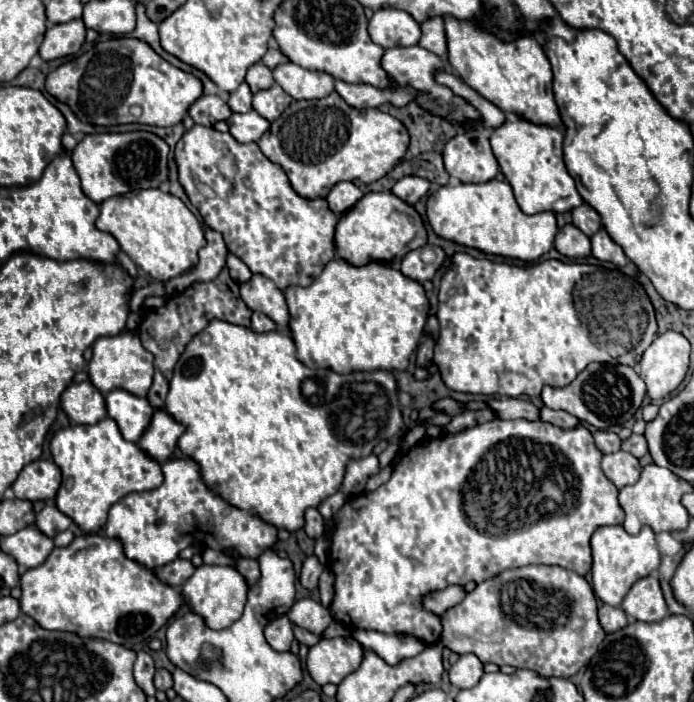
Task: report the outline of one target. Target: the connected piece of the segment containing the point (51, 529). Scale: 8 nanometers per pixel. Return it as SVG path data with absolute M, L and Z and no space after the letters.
M48 503L38 515L36 515L36 525L46 533L48 537L54 537L60 531L66 531L72 525L72 519L64 515L54 503Z

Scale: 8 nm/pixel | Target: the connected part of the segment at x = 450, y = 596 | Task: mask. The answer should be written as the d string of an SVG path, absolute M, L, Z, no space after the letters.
M452 585L444 591L434 591L434 593L428 593L424 599L422 599L422 607L434 615L442 615L446 609L458 605L458 601L462 601L464 597L464 589L458 587L458 585Z

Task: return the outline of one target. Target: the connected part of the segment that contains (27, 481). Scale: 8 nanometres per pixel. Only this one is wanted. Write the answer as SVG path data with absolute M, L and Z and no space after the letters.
M38 459L28 463L12 485L18 499L26 501L48 501L54 499L62 483L60 467L54 461Z

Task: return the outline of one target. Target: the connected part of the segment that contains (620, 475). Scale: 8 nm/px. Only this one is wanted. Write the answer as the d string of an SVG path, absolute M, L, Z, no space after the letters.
M618 451L618 453L604 455L602 471L618 489L622 489L622 487L638 481L642 467L634 455L626 453L626 451Z

